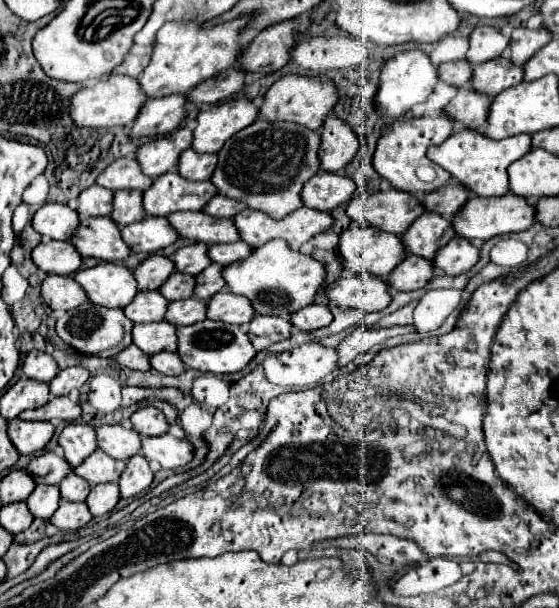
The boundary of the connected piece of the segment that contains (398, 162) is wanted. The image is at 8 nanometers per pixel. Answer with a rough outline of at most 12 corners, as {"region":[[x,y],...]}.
{"region":[[445,112],[393,120],[373,168],[393,188],[435,192],[449,174],[427,148],[453,134]]}

